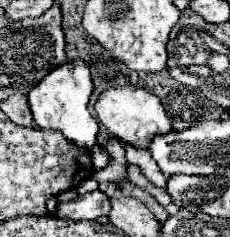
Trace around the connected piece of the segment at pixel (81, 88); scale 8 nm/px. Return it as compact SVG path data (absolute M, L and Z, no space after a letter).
M76 58L54 68L32 92L28 94L28 104L34 114L34 122L38 128L54 128L60 130L68 140L78 144L80 148L92 148L98 136L98 122L88 112L88 100L92 94L92 72L86 60Z

